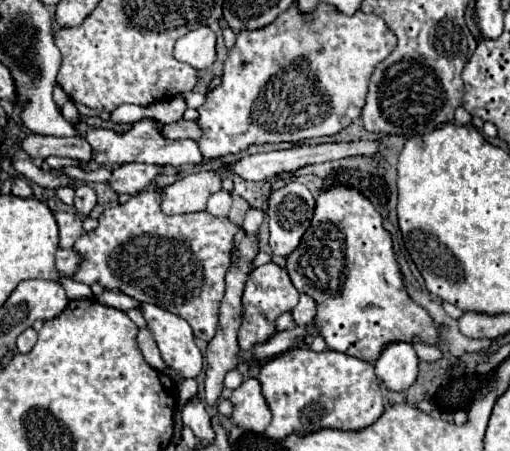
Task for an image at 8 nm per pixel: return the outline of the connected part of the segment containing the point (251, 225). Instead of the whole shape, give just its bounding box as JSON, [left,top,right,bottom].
[243,208,263,234]

